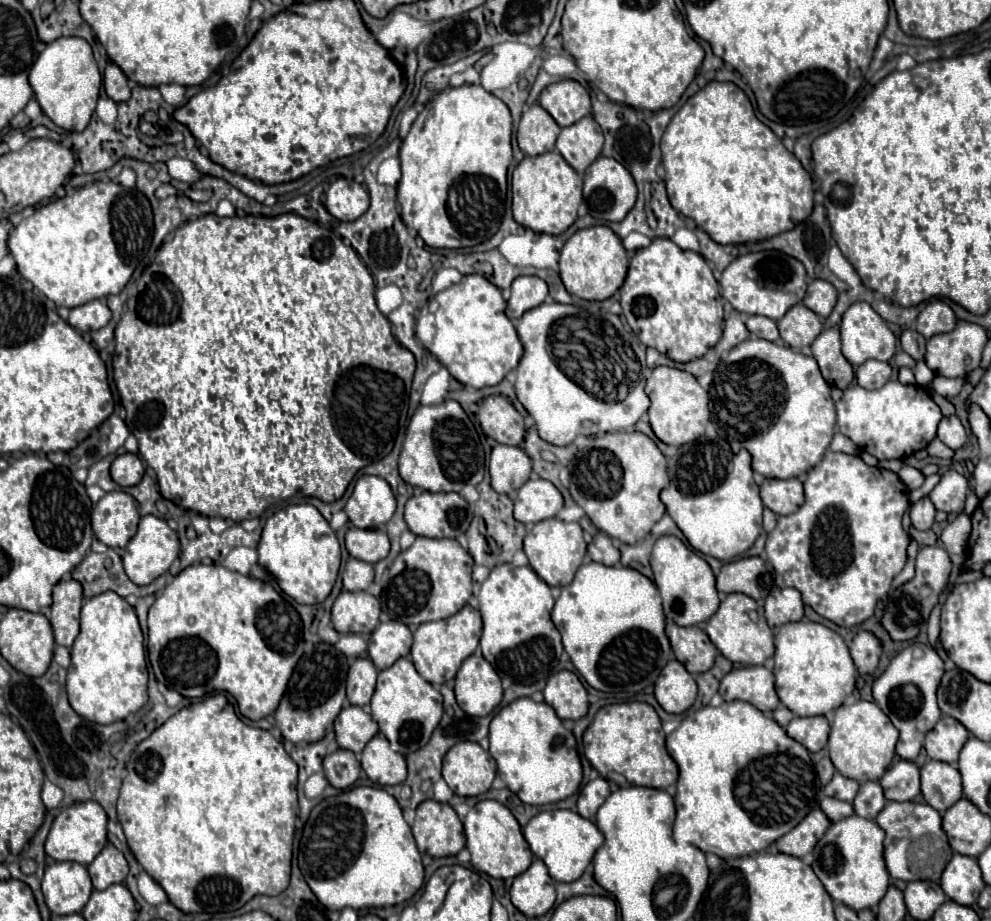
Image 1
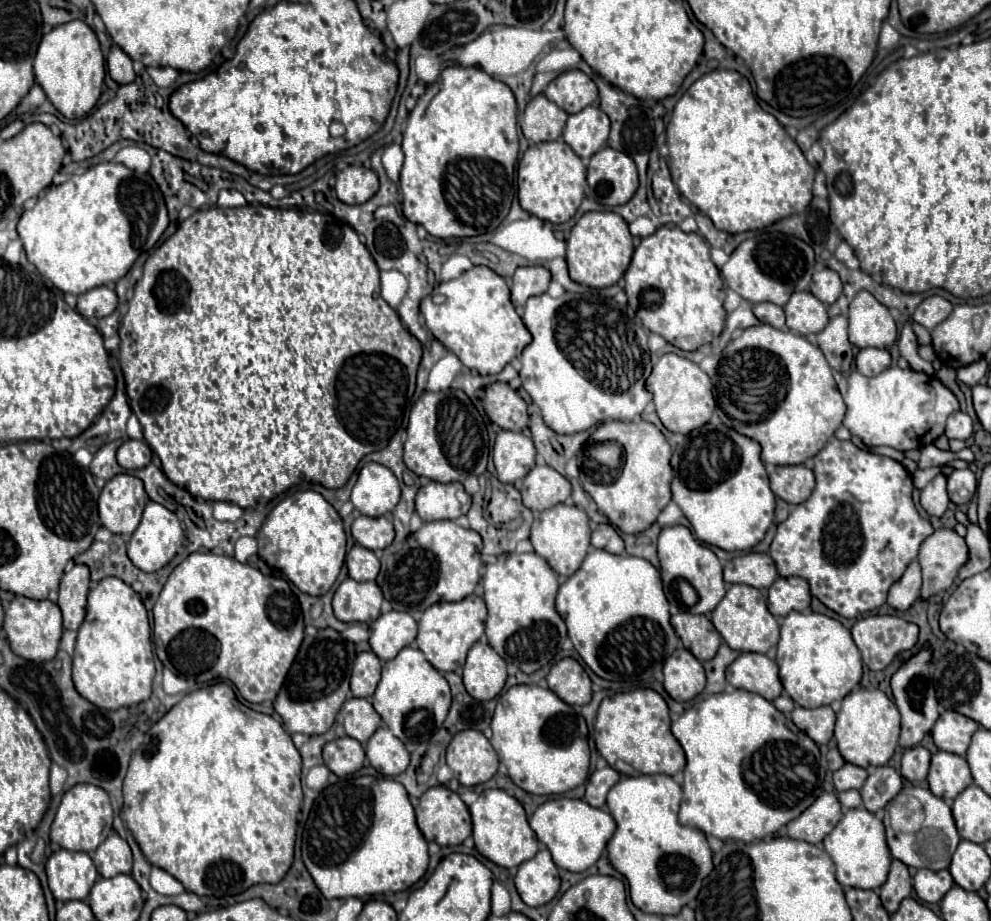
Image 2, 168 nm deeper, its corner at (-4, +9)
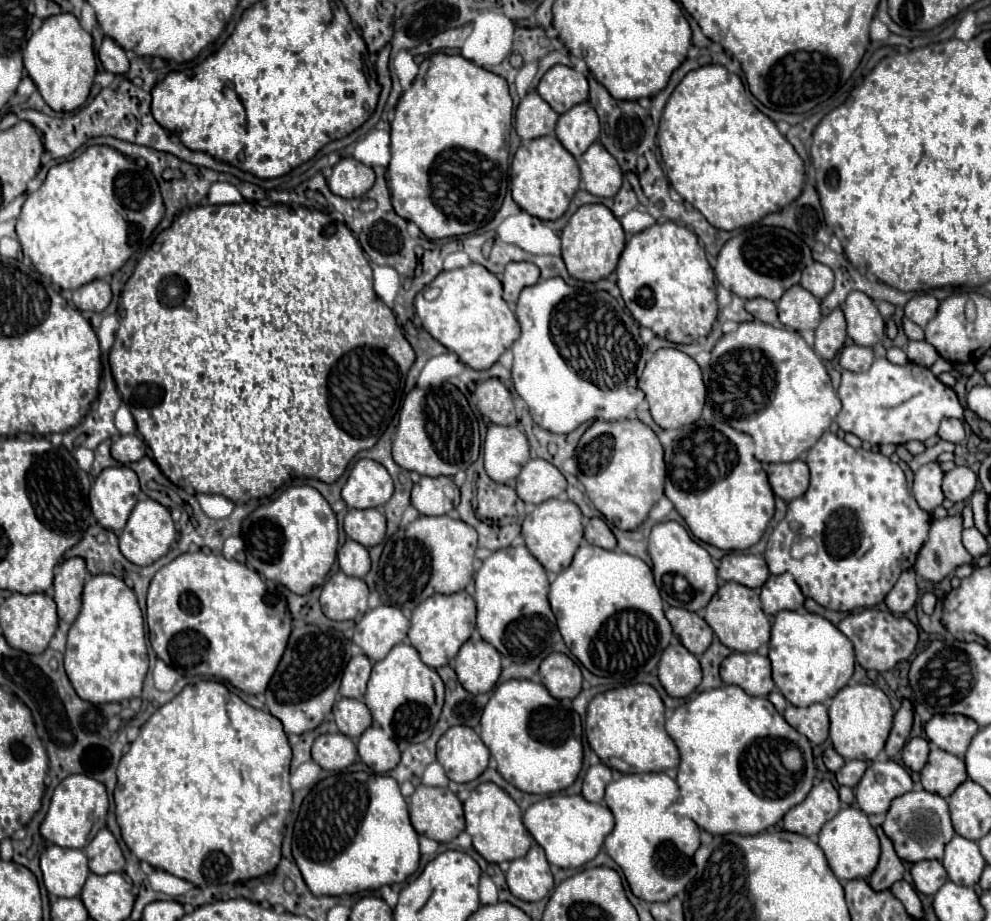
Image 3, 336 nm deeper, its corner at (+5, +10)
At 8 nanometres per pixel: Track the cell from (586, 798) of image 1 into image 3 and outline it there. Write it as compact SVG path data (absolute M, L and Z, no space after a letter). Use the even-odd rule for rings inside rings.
M605 764L591 766L583 780L583 798L589 802L601 802L607 784L611 782L611 768Z

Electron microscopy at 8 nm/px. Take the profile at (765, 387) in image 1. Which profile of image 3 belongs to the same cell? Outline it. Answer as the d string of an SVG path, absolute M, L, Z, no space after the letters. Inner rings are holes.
M741 322L735 332L725 334L711 350L711 362L703 368L703 382L707 386L707 406L713 408L715 418L749 434L755 440L755 458L759 462L797 460L819 440L841 410L823 360L813 348L797 332L763 322Z

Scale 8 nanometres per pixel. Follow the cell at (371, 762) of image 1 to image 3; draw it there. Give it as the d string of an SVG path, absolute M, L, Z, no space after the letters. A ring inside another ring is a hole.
M371 726L361 734L357 750L361 760L377 774L393 770L401 758L397 744L391 738L387 738L379 726Z

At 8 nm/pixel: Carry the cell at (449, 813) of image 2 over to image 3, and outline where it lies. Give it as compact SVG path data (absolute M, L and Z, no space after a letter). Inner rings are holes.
M417 786L409 798L409 816L417 834L451 842L465 830L463 806L449 788Z

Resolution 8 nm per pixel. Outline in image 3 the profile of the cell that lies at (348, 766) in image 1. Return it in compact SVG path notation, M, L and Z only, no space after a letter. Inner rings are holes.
M323 734L313 742L311 756L325 770L343 770L353 764L357 746L345 734Z

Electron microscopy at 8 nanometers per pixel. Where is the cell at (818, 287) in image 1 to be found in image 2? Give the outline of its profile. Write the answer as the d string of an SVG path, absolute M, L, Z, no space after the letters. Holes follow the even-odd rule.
M824 267L824 269L818 269L812 277L812 283L810 283L810 293L814 297L818 297L822 303L826 305L832 305L840 293L842 293L842 281L838 277L836 271Z

